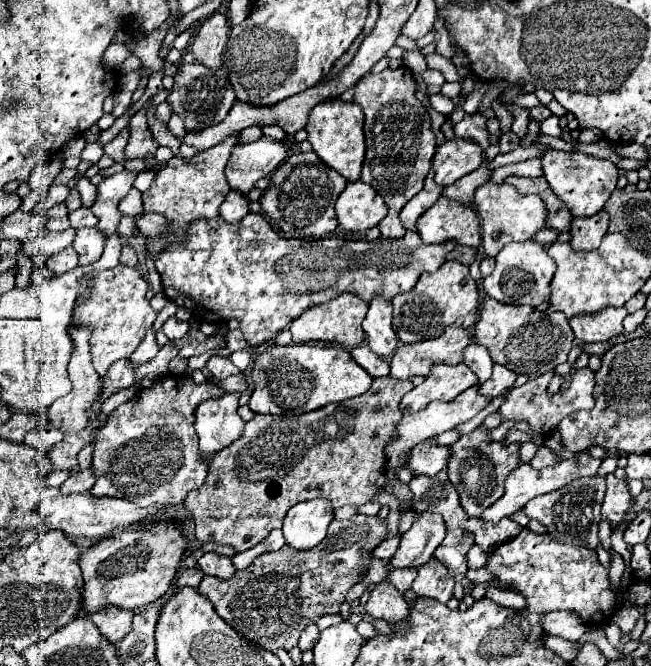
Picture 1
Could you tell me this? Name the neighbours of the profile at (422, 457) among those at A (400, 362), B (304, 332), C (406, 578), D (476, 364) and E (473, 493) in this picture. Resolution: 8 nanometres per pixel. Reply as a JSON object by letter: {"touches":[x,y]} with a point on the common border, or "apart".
{"A":"apart","B":"apart","C":"apart","D":"apart","E":{"touches":[448,457]}}

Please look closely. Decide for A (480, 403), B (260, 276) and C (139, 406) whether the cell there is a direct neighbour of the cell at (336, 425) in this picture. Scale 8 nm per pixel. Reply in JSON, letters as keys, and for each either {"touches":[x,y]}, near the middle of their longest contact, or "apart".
{"A":{"touches":[391,441]},"B":"apart","C":{"touches":[204,479]}}

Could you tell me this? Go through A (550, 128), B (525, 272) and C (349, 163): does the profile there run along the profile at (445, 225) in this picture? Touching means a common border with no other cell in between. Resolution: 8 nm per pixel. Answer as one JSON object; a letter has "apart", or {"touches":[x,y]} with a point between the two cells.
{"A":"apart","B":"apart","C":"apart"}

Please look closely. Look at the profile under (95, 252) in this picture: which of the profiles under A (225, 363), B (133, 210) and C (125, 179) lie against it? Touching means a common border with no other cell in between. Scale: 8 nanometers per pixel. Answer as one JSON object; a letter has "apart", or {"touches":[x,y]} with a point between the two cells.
{"A":"apart","B":"apart","C":{"touches":[100,232]}}

